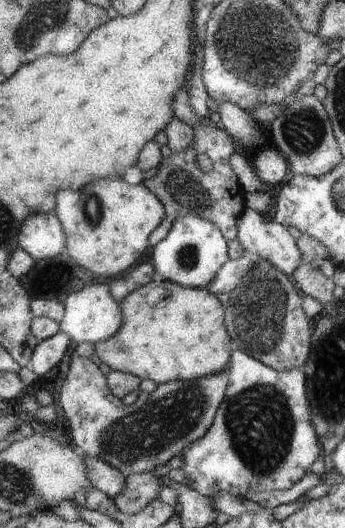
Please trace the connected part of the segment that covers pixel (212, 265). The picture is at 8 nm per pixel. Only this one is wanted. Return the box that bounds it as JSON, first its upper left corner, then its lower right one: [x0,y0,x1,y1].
[145,215,228,288]

